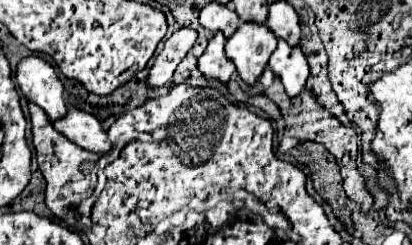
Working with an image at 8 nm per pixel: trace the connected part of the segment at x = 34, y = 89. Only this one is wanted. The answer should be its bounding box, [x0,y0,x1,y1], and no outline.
[17,56,67,124]

